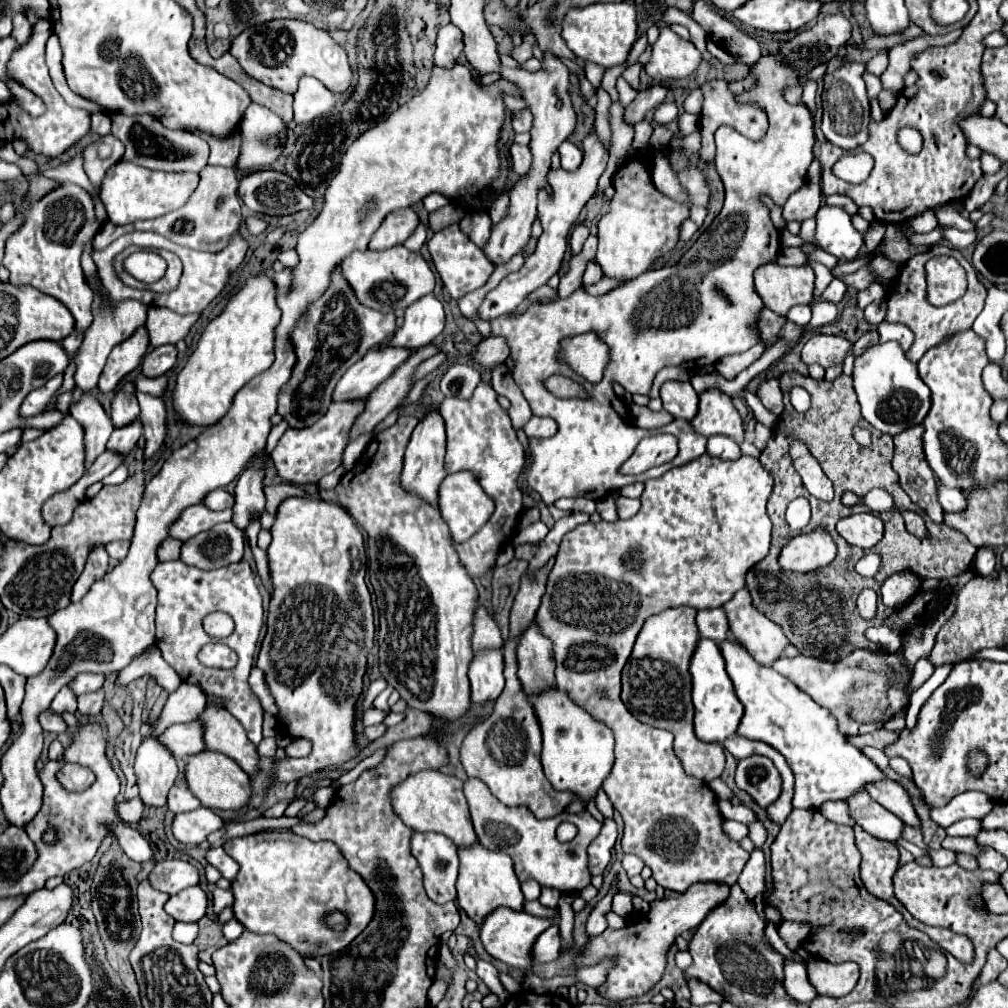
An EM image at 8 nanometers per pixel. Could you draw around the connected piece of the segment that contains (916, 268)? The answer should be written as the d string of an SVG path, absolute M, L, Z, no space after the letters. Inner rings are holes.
M937 247L937 249L931 249L929 253L917 255L915 261L907 261L903 265L903 273L907 275L907 287L903 291L899 281L897 281L897 287L893 287L893 293L887 299L885 321L889 321L889 323L903 323L903 325L907 325L915 333L915 341L913 341L911 349L907 351L907 359L913 361L913 363L919 363L919 359L925 355L925 351L931 349L933 345L945 341L947 337L951 337L957 331L971 329L973 321L977 319L977 315L983 309L983 303L985 303L985 297L987 297L987 289L979 281L979 275L973 269L973 265L954 247ZM937 256L952 256L957 259L961 267L967 271L967 281L969 281L969 287L967 287L967 293L963 295L963 299L957 299L957 301L951 303L951 307L943 307L943 309L937 309L933 305L929 305L927 299L925 299L925 263L931 257Z

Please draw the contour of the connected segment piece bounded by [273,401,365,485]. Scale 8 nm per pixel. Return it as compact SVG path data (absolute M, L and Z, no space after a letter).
M365 401L363 403L331 403L327 413L311 427L287 429L273 451L273 461L283 481L297 483L297 485L319 483L323 475L335 471L341 465L341 455L347 447L347 431L351 429L355 415L359 415L363 407L365 407Z

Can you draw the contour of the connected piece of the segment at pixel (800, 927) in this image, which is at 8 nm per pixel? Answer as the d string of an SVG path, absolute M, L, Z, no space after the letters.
M784 921L778 929L780 937L792 951L796 951L800 944L809 936L810 931L809 923L794 921Z

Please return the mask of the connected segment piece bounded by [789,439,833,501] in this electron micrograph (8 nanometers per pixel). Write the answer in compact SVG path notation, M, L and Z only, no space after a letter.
M793 439L793 443L789 445L789 455L791 455L793 467L801 475L807 491L817 499L831 501L833 499L833 485L827 479L827 475L823 473L823 469L819 467L819 463L809 453L809 449L803 445L803 441Z

